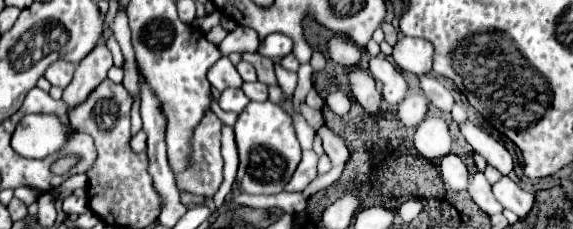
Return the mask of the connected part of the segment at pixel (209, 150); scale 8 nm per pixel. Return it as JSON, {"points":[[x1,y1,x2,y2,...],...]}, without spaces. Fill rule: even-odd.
{"points":[[208,112,192,136,192,168,176,176,176,184,184,192,212,198,222,184,222,122]]}

